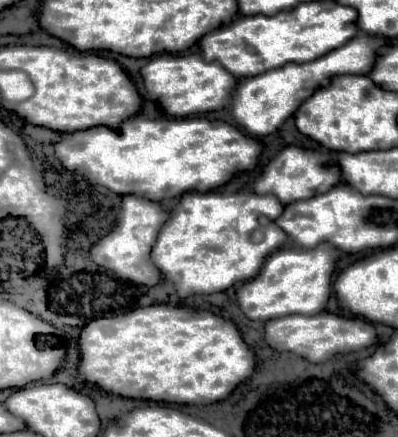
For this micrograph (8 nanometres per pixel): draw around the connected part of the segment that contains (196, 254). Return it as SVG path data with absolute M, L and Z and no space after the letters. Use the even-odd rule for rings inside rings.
M188 192L180 198L178 206L170 210L170 220L160 230L160 236L152 248L152 262L164 272L166 280L172 282L180 294L180 298L192 294L214 294L228 290L238 282L246 282L260 270L262 262L268 254L278 250L286 240L286 232L276 228L274 220L284 212L284 206L276 196L260 196L254 192L234 192L234 194L218 194L218 192ZM260 218L268 218L272 222L262 224Z

